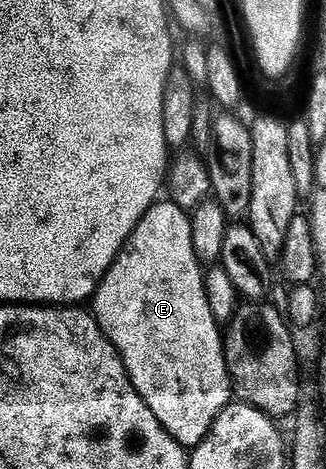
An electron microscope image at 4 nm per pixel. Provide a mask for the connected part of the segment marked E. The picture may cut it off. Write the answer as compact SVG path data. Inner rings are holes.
M169 199L159 200L147 213L140 219L140 223L132 231L130 238L126 240L126 246L118 253L118 258L112 263L112 267L102 277L98 284L98 289L93 295L92 316L104 331L107 339L114 344L116 351L122 356L124 367L130 376L130 382L136 387L136 391L148 403L152 415L160 419L164 431L172 435L183 447L193 447L208 435L212 423L226 410L227 405L232 401L232 386L230 384L230 372L226 369L226 350L224 348L224 333L218 321L212 315L212 307L208 307L208 295L206 294L206 282L204 280L203 266L199 265L196 259L196 251L192 247L192 223L191 214L187 210L181 209Z

